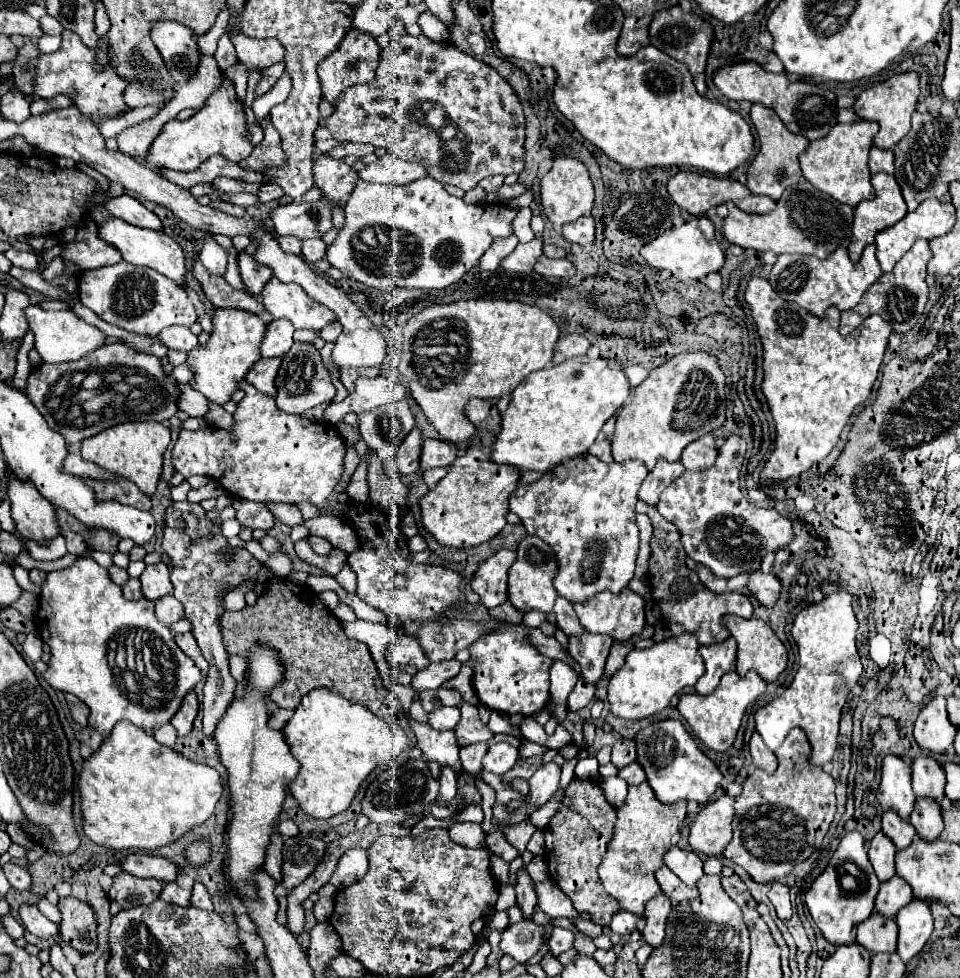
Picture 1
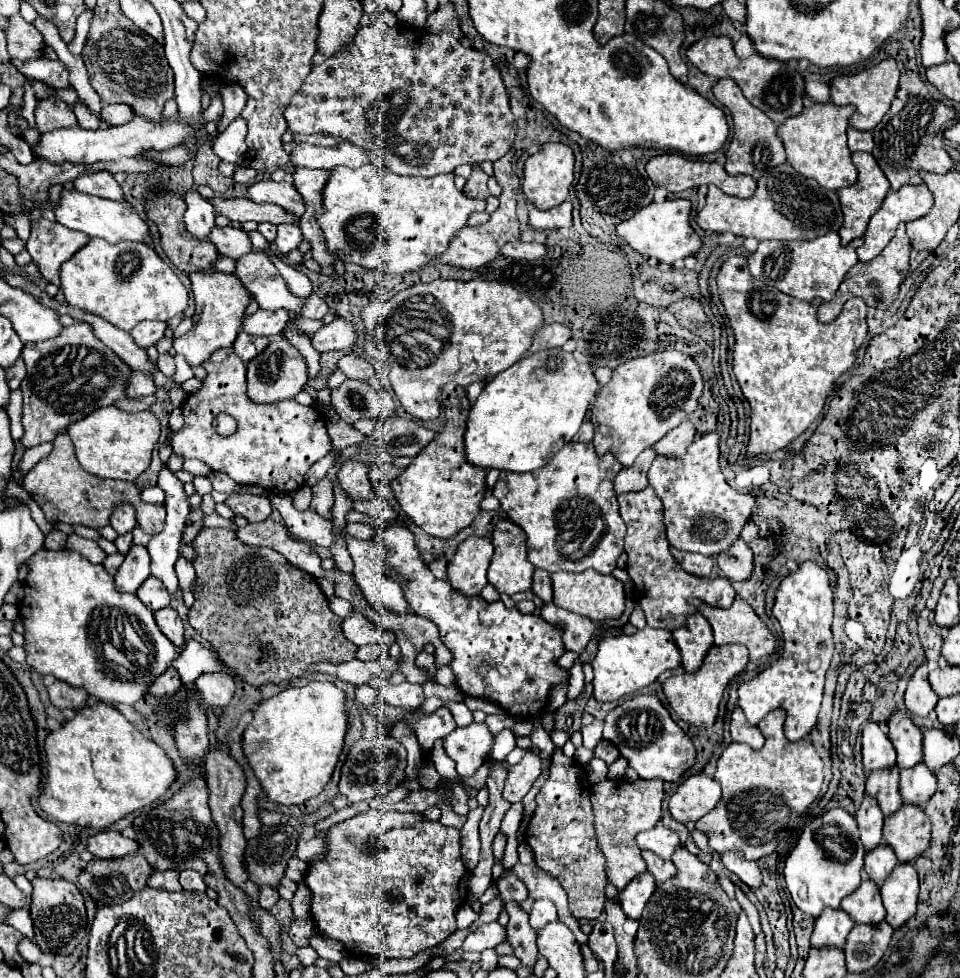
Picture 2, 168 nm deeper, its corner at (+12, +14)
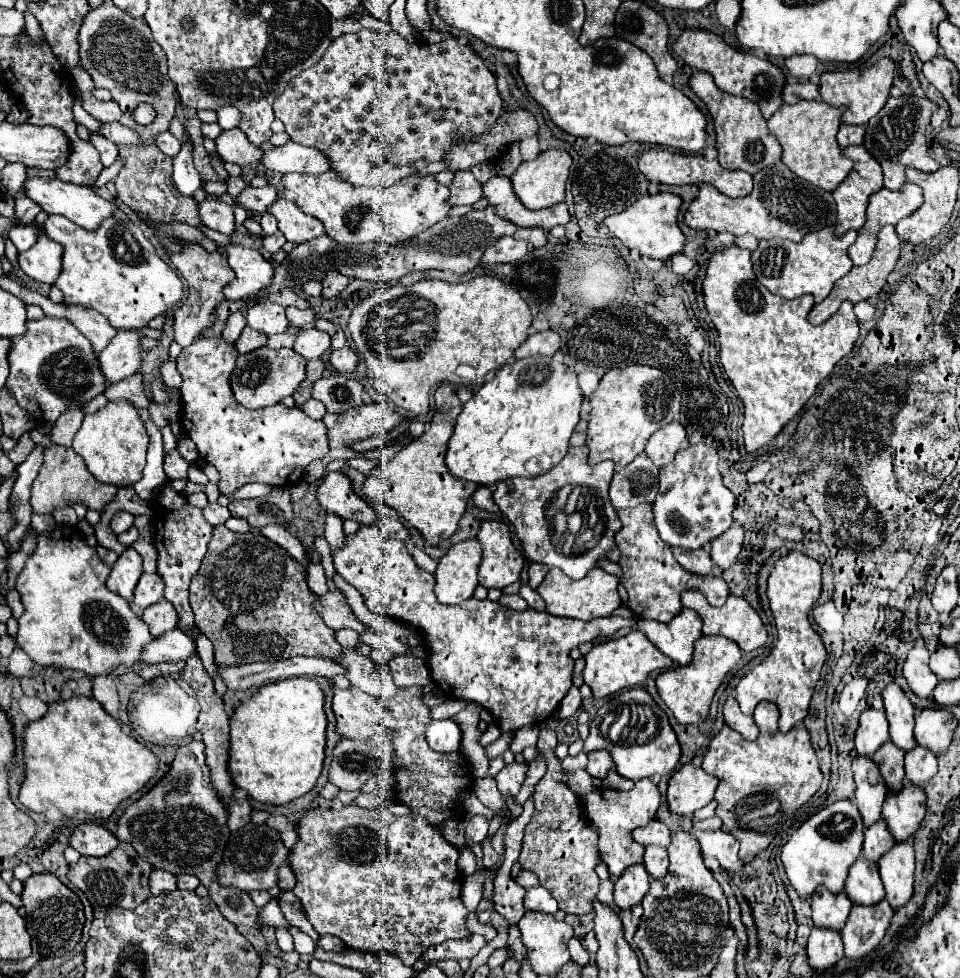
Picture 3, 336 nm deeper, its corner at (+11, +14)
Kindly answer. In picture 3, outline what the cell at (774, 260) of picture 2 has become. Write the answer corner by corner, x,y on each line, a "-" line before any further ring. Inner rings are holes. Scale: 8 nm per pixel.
823,228
819,232
807,234
801,242
781,238
761,240
759,246
751,252
753,272
757,280
777,296
793,300
803,294
811,294
815,302
821,302
825,296
829,296
833,284
853,268
853,262
847,256
847,248
855,242
855,238
855,230
849,230
843,236
835,236
831,228

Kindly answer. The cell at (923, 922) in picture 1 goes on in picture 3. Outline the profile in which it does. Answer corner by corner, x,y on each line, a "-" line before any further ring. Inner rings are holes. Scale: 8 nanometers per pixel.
909,840
895,842
889,852
879,858
879,872
885,886
885,896
893,910
901,908
913,896
915,852

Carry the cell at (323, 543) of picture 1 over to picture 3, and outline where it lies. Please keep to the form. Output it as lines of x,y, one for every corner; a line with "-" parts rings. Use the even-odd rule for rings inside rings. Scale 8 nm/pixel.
379,526
361,528
357,534
347,536
345,546
335,554
335,570
363,594
365,606
371,612
381,614
381,616
391,616
419,632
429,654
427,666
429,666
431,678
435,686
447,698
453,696
459,700
475,702
481,708
491,712
503,736
499,736
495,742
485,746
485,756
489,760
495,760
509,748
513,740
513,732
517,732
519,728
527,724
537,726
553,716
559,702
571,688
571,670
573,670
573,660
569,658
571,648
589,640
609,638
611,634
615,634
617,630
625,626
633,628
639,620
625,606
619,606
611,616
593,618
589,622
565,620
565,618
549,616
547,612
537,612
531,608
517,612
499,602
491,602
489,598
485,600
469,598
459,606
443,606
437,602
433,594
433,576
415,564
413,556
407,552
401,540
397,540
393,534
383,532

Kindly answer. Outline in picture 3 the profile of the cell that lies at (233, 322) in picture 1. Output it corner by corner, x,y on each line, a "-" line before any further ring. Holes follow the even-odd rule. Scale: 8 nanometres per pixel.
189,244
189,246
183,246
181,252
177,254
171,254
169,256
173,266
177,268
177,272
185,278
187,282
187,298
177,306
173,308
173,328
175,328
175,342
179,346
189,346
193,344
201,330
209,328
209,324
213,324
213,316
215,316
215,306
225,300
223,296
223,286
225,282
233,280
233,270
227,262
227,258
215,250
215,252
207,252
203,246
199,244

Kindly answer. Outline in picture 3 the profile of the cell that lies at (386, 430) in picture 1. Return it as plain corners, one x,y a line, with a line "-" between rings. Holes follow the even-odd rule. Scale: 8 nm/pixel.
347,376
319,378
311,390
311,398
323,402
323,406
331,414
361,406
363,402
361,396
363,396
363,386
357,380

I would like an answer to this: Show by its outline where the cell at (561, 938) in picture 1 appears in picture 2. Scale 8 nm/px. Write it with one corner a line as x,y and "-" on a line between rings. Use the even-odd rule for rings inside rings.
536,900
532,906
532,912
530,912
530,926
534,930
542,930
546,924
550,924
554,920
558,920
554,904
550,900

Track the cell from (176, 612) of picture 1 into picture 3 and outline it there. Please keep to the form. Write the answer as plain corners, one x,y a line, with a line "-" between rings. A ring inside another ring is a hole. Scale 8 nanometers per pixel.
143,574
133,590
133,602
141,608
147,608
149,604
155,604
157,600
163,598
163,584
161,576
157,574

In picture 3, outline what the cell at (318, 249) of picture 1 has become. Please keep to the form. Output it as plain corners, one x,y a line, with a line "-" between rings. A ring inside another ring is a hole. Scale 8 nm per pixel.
277,230
275,234
269,234
269,236
263,236
263,248
267,250
267,252
271,252
271,254
275,254
277,250
281,250
281,246
285,244
287,240
285,240
285,236

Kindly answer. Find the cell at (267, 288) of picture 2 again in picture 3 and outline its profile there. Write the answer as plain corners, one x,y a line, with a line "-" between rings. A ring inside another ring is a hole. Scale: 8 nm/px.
231,244
229,264
235,272
235,278
225,284
223,294
229,300
241,300
255,296
261,288
269,286
273,276
273,266
253,248
243,248

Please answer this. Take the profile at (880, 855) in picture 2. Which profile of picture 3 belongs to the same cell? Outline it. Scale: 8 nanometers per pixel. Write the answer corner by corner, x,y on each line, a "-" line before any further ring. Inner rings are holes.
877,820
865,830
865,840
863,840
863,854
869,856
869,860
877,862
891,846
895,844
891,832
887,830
885,820

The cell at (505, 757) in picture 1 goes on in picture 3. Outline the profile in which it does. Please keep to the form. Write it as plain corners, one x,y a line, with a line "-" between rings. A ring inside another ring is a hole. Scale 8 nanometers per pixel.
431,720
425,726
427,744
437,752
457,752
461,742
461,730
453,720

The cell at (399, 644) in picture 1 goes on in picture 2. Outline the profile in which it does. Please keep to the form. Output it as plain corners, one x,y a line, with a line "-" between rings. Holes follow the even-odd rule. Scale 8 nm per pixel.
356,610
350,618
346,618
342,622
342,628
344,628
344,634
348,636
348,640
352,640
356,646
366,646
366,644
374,644
374,642
386,642
386,644
396,642
396,634
374,626
368,618
360,616
360,612
356,612

